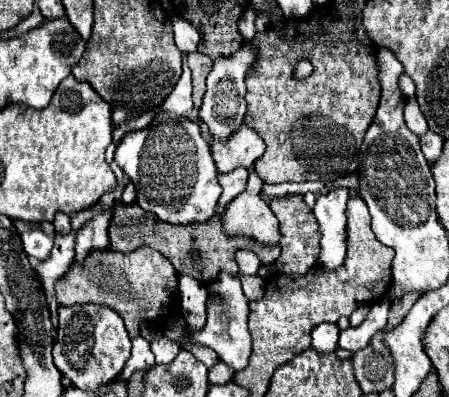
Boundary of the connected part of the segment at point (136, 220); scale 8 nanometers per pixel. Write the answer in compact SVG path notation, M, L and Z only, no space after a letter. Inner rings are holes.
M116 204L112 210L112 222L108 228L108 238L110 238L110 250L114 252L132 252L142 244L148 244L150 248L158 250L160 254L164 254L174 268L178 270L178 274L188 274L194 276L196 280L200 280L202 284L210 284L214 282L222 272L236 276L238 274L238 262L236 262L236 252L238 250L252 250L260 262L266 266L274 264L276 258L280 256L280 246L264 246L260 242L254 240L242 240L242 238L228 238L222 232L220 226L220 212L224 208L218 206L216 216L212 216L208 222L204 224L186 224L186 226L172 226L168 222L160 222L158 218L154 218L154 214L148 214L146 210L140 210L140 206L134 204ZM194 248L200 252L200 260L190 258L188 250Z

